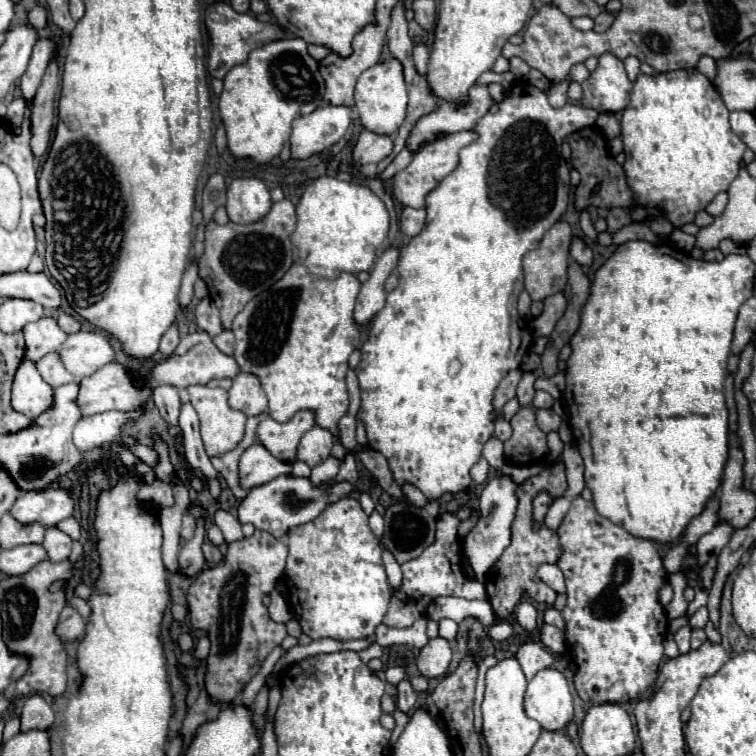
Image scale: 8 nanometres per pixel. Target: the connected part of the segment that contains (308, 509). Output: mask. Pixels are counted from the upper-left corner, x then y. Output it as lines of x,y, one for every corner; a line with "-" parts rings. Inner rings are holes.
282,475
266,485
250,489
248,495
242,499
242,503
238,505
238,519
240,523
252,523
256,529
268,531
270,535
280,539
288,533
288,529
316,519
326,505
342,497
348,497
350,491
352,491
350,483
336,483
332,487
328,487
328,483
322,483
320,487
314,487
306,477

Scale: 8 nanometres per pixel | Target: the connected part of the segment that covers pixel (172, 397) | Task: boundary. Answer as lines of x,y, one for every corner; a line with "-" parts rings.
156,387
154,389
154,403
168,425
172,425
172,427
178,425
180,399
176,393
176,387

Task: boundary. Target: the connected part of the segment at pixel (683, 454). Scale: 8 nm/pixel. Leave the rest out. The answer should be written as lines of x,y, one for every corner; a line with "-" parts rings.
648,241
622,243
594,273
590,297
580,313
580,327
570,339
572,355
567,360
566,389
563,392
563,399
570,415
568,423
572,427
574,445
578,447
584,464
586,463
585,485
594,493
592,501
602,517
624,527
628,533
642,539
660,541
660,543
674,541
682,535
690,519
694,519
704,511
710,497
718,491
722,483
724,465
728,461
728,411
726,411
724,395
726,363
730,357
730,343
732,343
732,331
738,317
738,309
752,295
754,295
754,263
748,255
728,255
720,263
692,259
688,255
686,255
686,261
680,261
668,255
662,247
652,245

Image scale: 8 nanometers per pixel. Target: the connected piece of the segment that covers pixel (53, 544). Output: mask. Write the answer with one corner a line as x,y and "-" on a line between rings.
48,527
42,545
44,545
46,553
48,553
48,559
50,559
52,563
58,563
58,561
68,559
70,549
72,549
72,539
70,539
66,533
62,533
60,529

